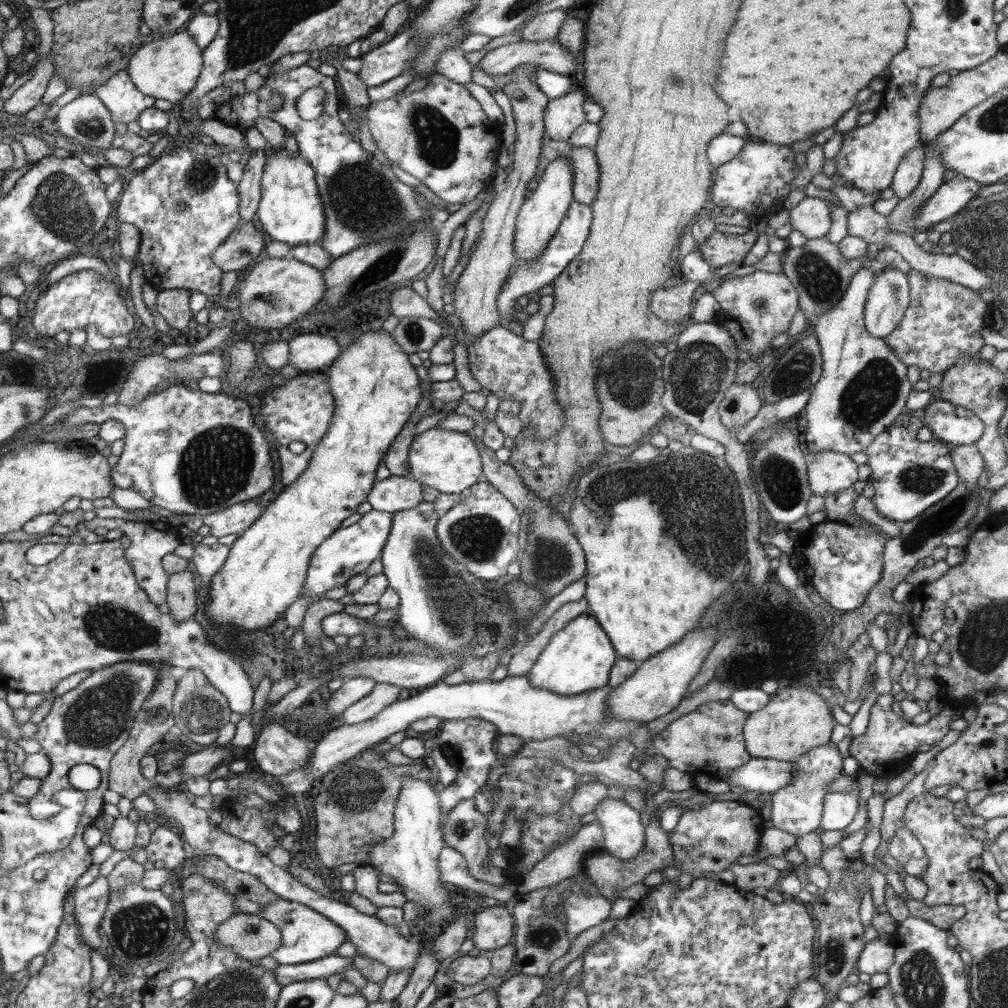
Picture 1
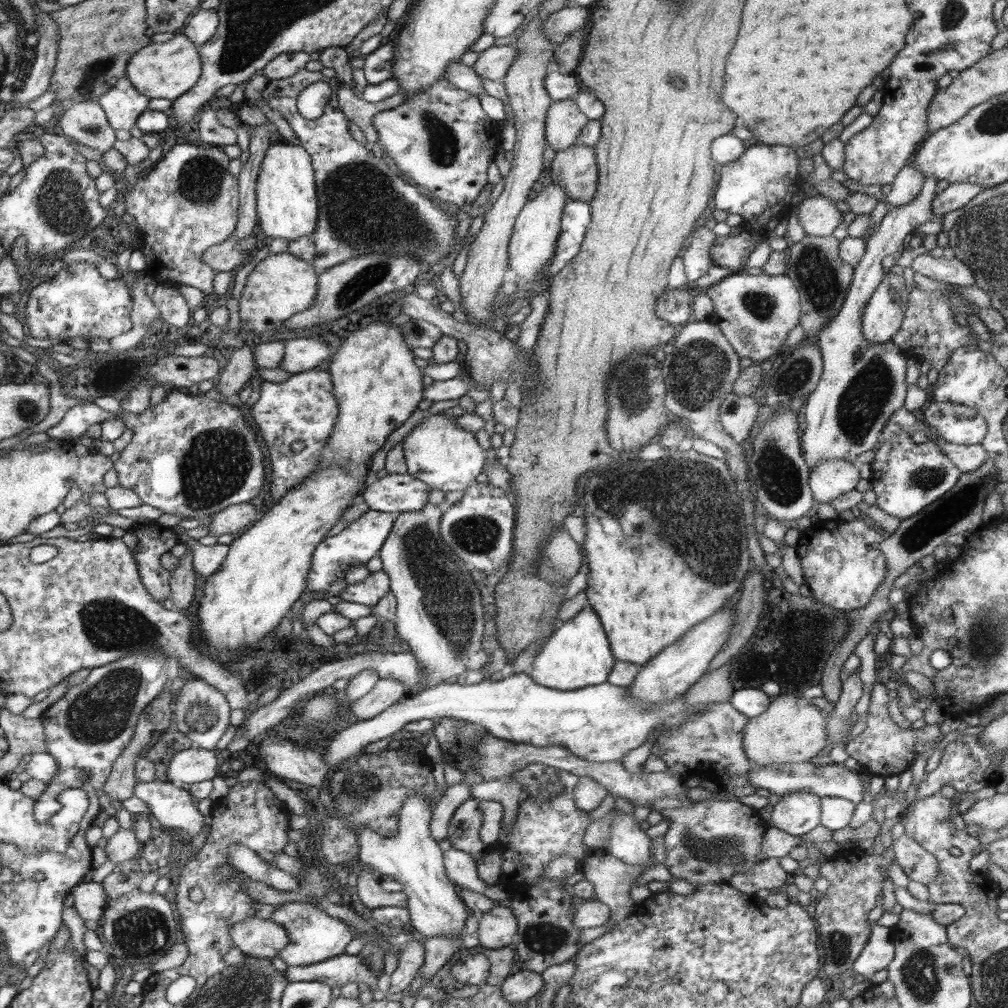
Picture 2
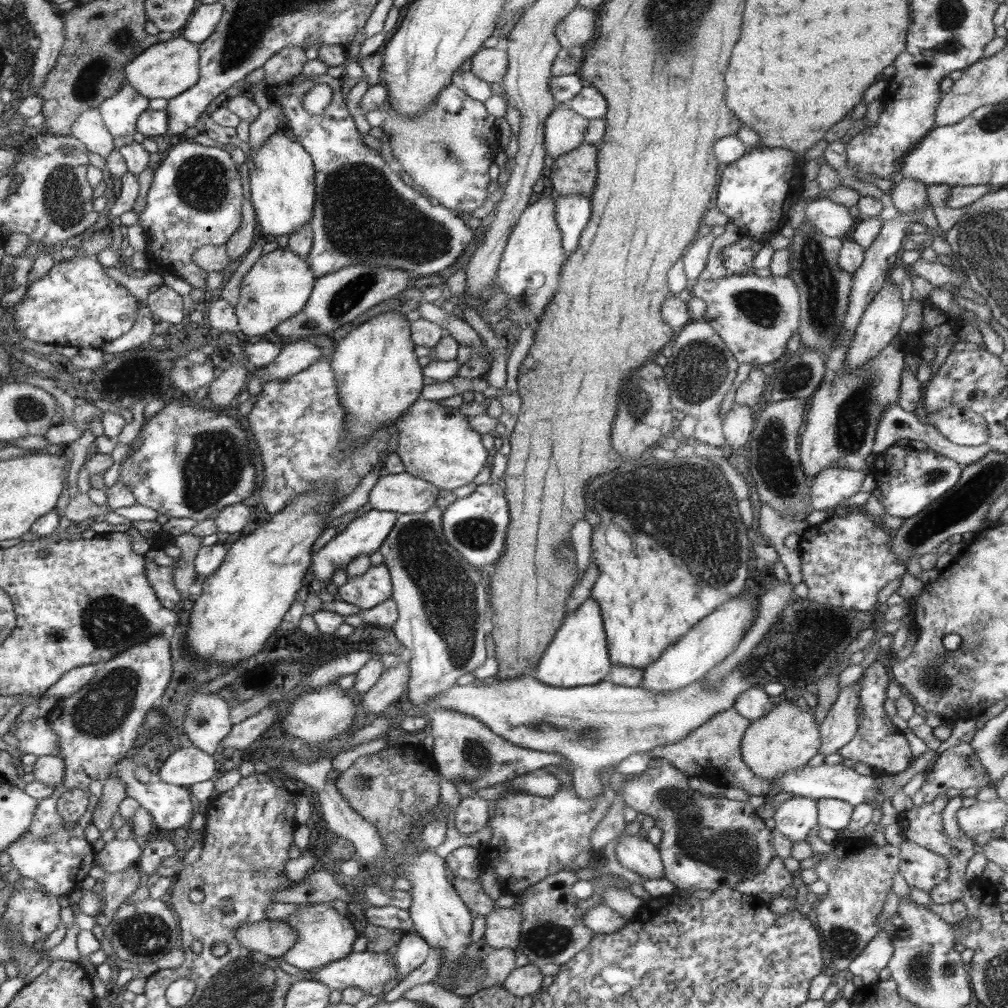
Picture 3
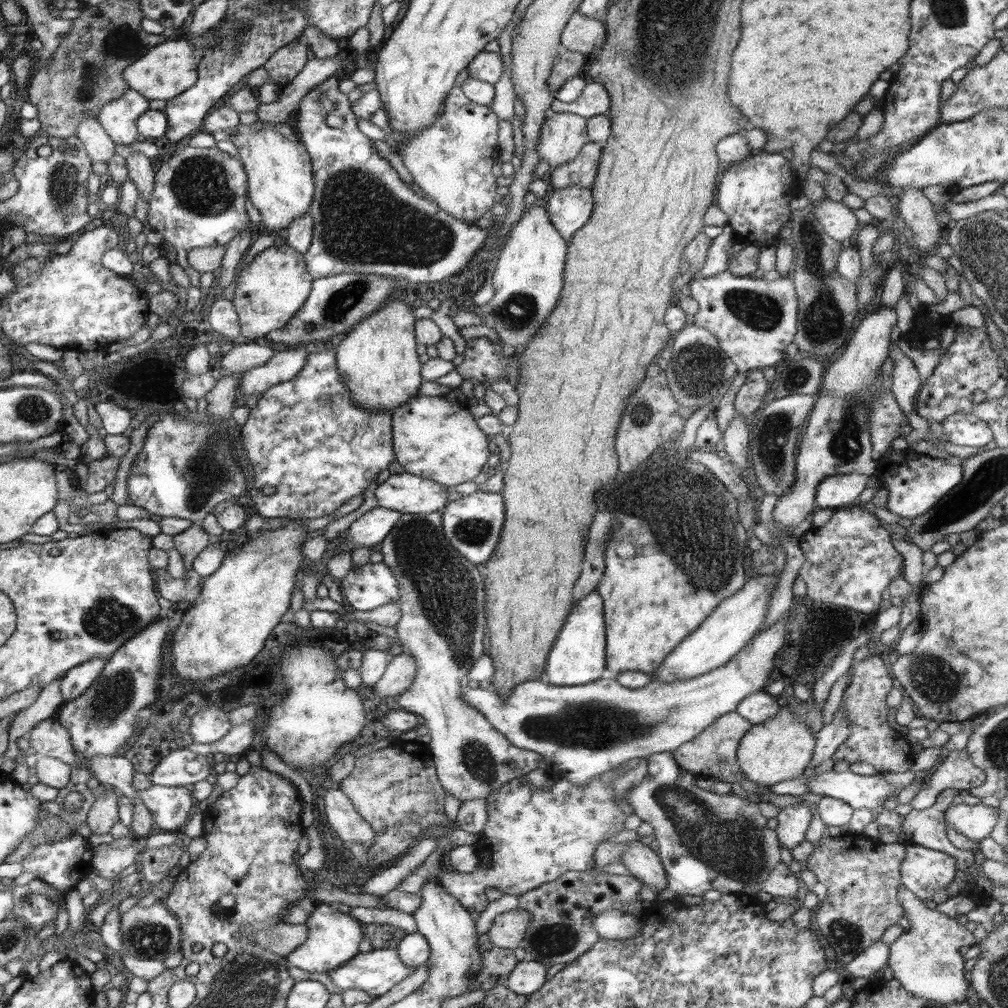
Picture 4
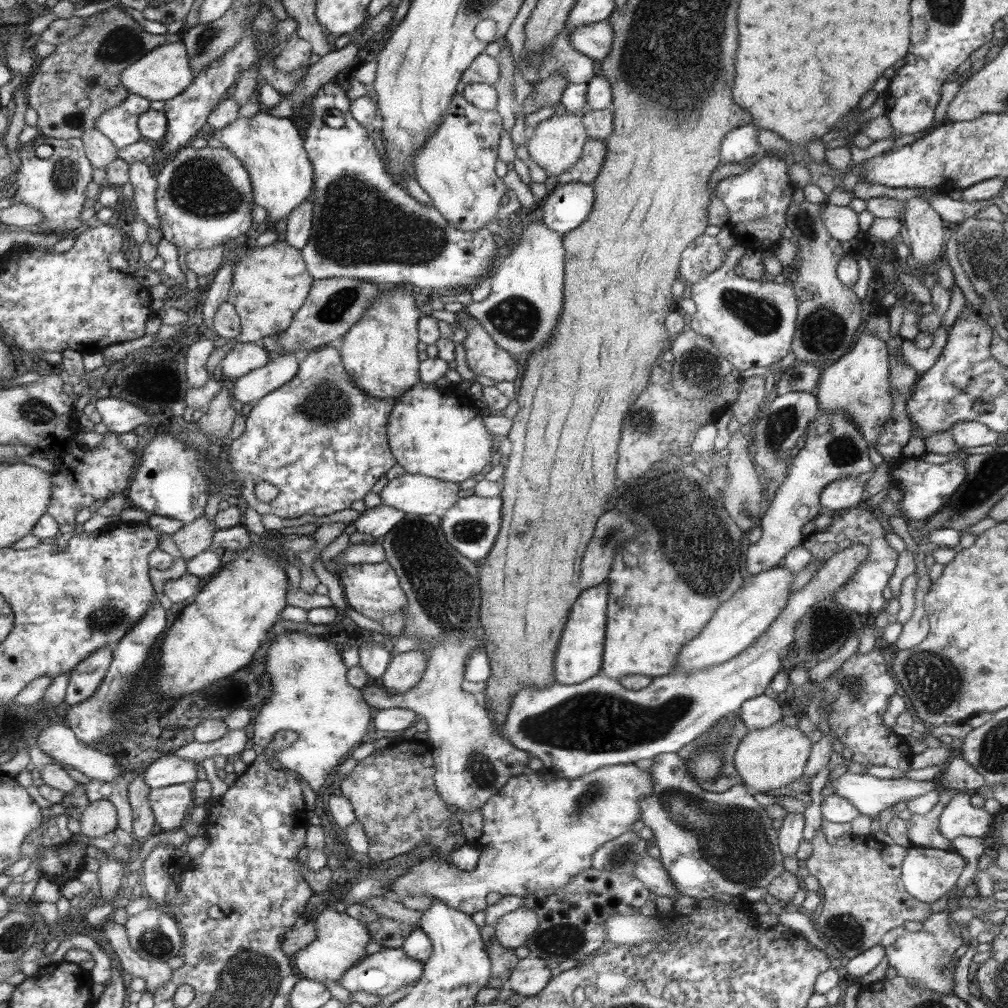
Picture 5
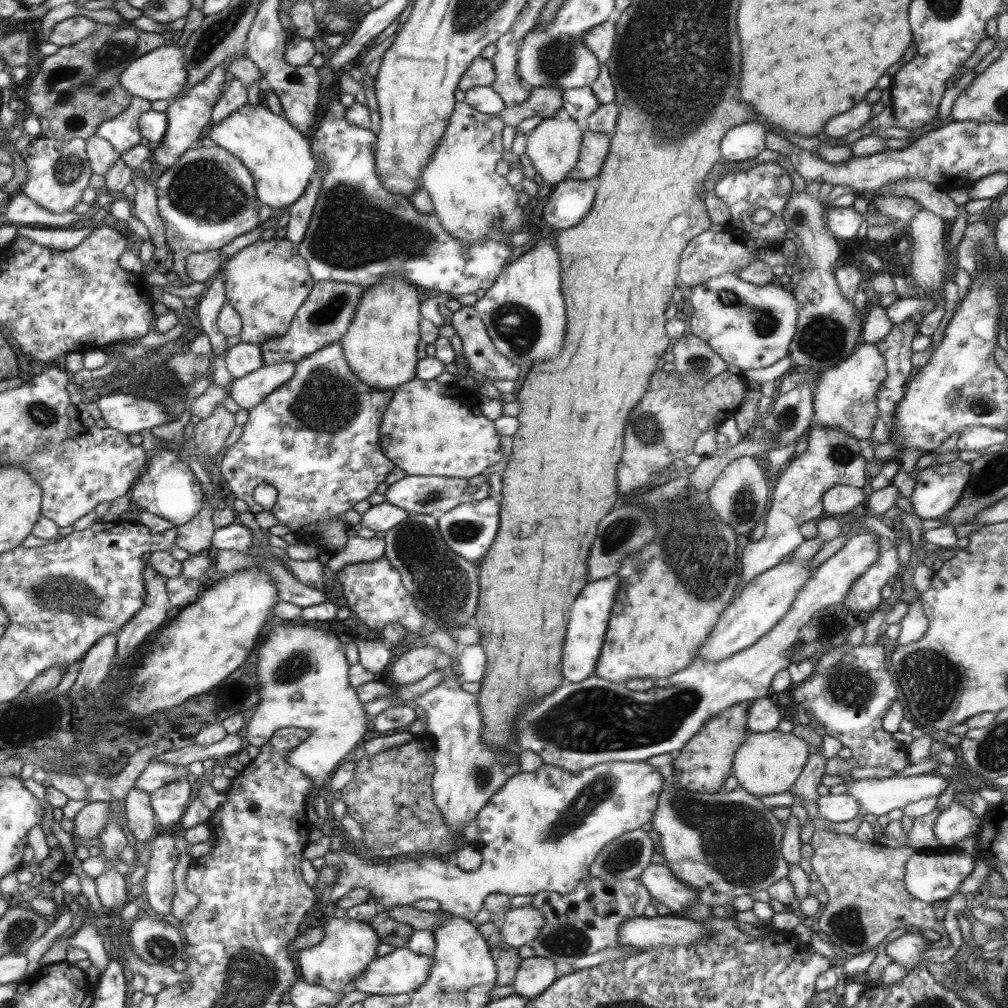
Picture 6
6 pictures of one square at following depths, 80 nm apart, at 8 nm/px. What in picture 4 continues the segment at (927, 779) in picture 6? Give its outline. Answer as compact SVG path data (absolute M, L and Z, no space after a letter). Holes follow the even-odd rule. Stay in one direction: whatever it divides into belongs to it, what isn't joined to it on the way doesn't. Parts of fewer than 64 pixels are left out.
M834 769L811 775L807 784L811 793L837 798L855 810L867 808L874 811L889 796L898 795L903 789L890 785L882 774L860 775L852 771L837 772Z

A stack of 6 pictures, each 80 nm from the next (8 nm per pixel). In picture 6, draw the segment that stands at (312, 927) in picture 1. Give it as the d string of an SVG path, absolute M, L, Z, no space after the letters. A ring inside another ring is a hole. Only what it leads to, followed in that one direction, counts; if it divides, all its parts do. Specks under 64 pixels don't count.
M325 910L316 923L322 927L326 937L320 944L296 953L302 980L336 993L352 992L355 990L354 981L378 957L376 948L380 944L379 934L376 934L375 928L369 924L353 920L348 916L337 918L329 910Z

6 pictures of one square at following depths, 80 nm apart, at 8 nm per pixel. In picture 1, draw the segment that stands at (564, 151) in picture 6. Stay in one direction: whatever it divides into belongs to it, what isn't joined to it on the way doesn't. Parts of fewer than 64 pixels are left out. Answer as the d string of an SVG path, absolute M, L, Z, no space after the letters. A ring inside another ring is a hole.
M577 82L570 92L560 98L551 99L547 104L546 133L552 140L569 142L574 136L575 130L587 121L587 113L584 102L588 95Z

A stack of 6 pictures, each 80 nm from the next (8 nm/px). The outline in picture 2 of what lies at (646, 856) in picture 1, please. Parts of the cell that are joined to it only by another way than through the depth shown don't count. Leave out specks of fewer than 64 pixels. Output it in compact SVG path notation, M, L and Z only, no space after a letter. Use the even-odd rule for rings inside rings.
M661 835L660 837L656 837L654 840L651 839L651 843L653 856L651 856L651 864L649 864L649 866L634 866L633 864L626 864L625 862L614 858L614 856L610 856L610 854L594 854L594 856L588 854L588 862L586 859L582 862L580 870L584 872L585 880L592 882L595 888L593 898L600 900L600 903L608 906L611 914L610 921L608 921L605 926L596 929L580 930L580 937L578 937L578 943L576 943L578 951L582 950L582 946L586 946L590 944L590 942L594 942L596 938L600 938L604 934L612 931L618 923L625 921L625 919L630 917L630 914L633 913L636 904L632 899L632 896L630 896L629 889L633 887L632 884L644 870L662 863L665 857L664 837Z

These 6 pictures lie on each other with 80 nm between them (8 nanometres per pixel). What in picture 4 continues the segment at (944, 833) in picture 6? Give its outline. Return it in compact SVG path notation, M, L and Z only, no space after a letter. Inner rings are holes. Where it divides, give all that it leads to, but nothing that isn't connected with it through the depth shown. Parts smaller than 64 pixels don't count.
M956 800L945 812L945 824L949 824L956 832L963 834L974 842L980 842L988 837L998 818L998 807L991 807L979 803L966 804Z

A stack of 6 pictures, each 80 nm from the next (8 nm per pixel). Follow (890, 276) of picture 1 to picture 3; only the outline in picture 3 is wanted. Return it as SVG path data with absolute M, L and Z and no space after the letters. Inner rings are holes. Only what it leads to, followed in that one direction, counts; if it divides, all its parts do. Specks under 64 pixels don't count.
M888 277L880 292L876 294L868 308L862 313L858 326L855 328L851 345L847 350L845 358L847 370L856 370L859 366L880 354L881 350L888 347L899 333L904 320L904 305L902 304L901 290L896 288L900 287L892 283L890 277Z

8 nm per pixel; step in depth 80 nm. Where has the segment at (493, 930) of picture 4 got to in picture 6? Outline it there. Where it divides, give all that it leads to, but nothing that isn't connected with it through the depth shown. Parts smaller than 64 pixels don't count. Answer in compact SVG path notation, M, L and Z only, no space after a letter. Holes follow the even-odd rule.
M524 906L504 913L504 924L500 934L508 946L520 949L531 946L544 927L544 914L531 906Z

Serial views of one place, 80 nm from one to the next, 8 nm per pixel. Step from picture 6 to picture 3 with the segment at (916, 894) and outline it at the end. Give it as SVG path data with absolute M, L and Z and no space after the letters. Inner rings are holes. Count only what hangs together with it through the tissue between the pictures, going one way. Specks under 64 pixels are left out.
M905 838L899 847L901 856L899 873L910 887L930 893L935 886L948 878L950 874L948 859Z

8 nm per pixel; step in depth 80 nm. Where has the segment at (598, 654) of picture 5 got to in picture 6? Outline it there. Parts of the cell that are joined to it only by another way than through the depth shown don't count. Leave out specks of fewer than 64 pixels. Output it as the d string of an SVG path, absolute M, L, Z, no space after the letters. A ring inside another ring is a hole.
M612 575L597 581L590 581L576 597L571 606L570 620L567 624L567 634L563 645L561 670L570 682L582 682L592 676L598 664L603 645L606 644L606 634L609 616L620 586L620 577Z

